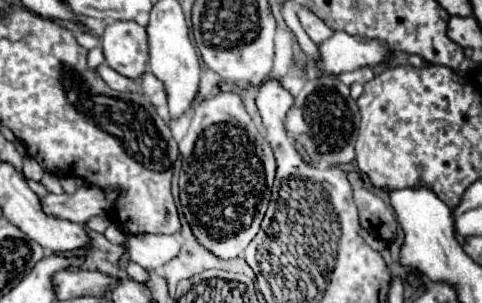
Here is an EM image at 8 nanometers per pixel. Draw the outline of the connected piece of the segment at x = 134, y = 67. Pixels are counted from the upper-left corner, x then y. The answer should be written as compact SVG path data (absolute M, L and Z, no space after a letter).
M110 22L104 28L102 50L108 66L122 76L138 80L146 72L146 28L138 26L136 22Z

